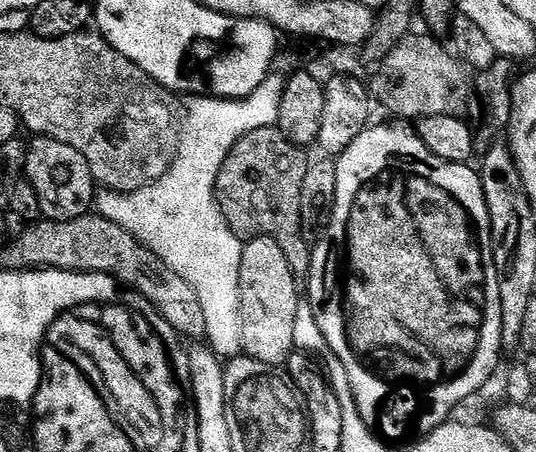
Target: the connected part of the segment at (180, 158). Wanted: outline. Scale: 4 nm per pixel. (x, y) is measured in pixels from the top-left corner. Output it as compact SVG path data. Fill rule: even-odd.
M272 73L245 99L189 98L184 119L182 115L180 144L166 174L146 188L127 193L104 189L94 199L99 214L126 229L194 289L206 317L207 346L224 361L237 358L244 350L238 281L244 243L230 230L217 206L216 178L230 149L246 133L279 124L284 84L283 78Z

